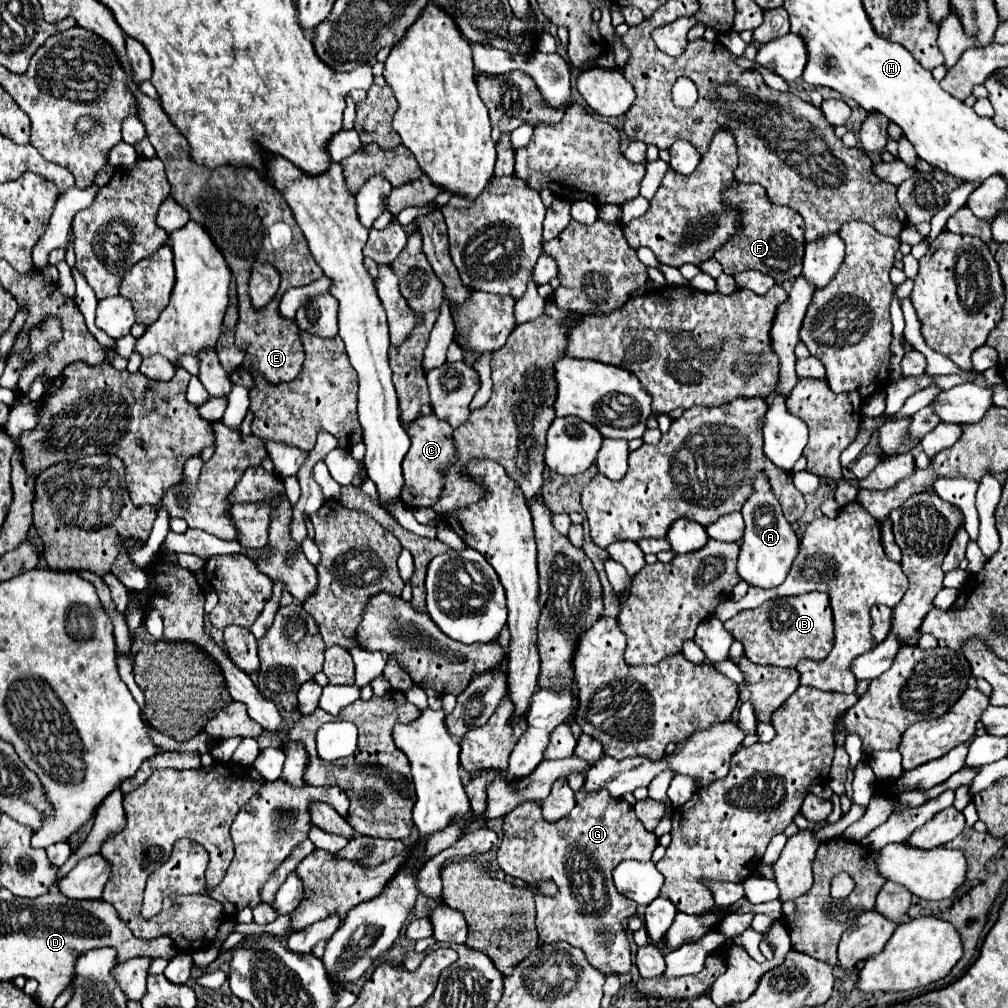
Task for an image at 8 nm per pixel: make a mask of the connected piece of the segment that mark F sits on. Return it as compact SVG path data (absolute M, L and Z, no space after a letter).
M735 183L725 197L743 211L743 219L741 233L737 233L727 245L723 245L723 249L719 249L719 253L715 253L715 259L723 265L723 271L729 275L737 275L755 269L771 275L777 283L797 279L801 275L801 261L805 249L803 217L787 205L771 203L767 191L757 183Z

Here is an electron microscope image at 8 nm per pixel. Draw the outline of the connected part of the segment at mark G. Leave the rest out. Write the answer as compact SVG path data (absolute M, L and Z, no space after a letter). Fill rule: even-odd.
M607 791L599 793L575 793L577 805L559 823L545 823L539 803L527 801L515 807L503 821L503 841L497 851L499 867L525 883L539 879L553 879L559 887L555 897L537 895L537 931L543 943L569 941L573 947L581 947L587 961L609 973L627 973L631 967L631 949L623 931L623 921L633 917L637 903L621 895L613 885L613 869L625 859L649 861L657 847L655 833L647 831L637 819L633 807L625 799L613 799ZM595 865L605 877L605 909L599 911L599 903L585 875L585 867Z

